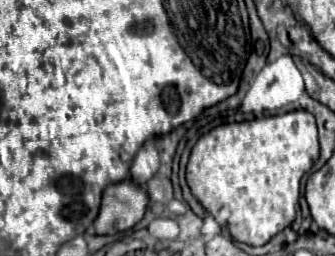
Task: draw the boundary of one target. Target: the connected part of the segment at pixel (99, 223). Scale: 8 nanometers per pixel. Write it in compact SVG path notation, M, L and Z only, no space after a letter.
M123 180L103 190L99 216L93 222L97 236L113 236L131 230L145 214L147 192L143 186Z

